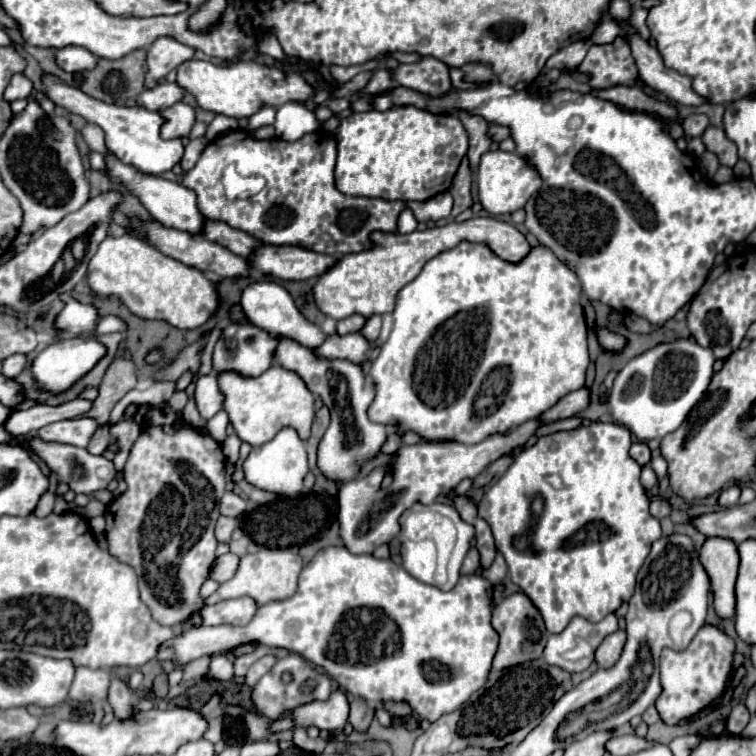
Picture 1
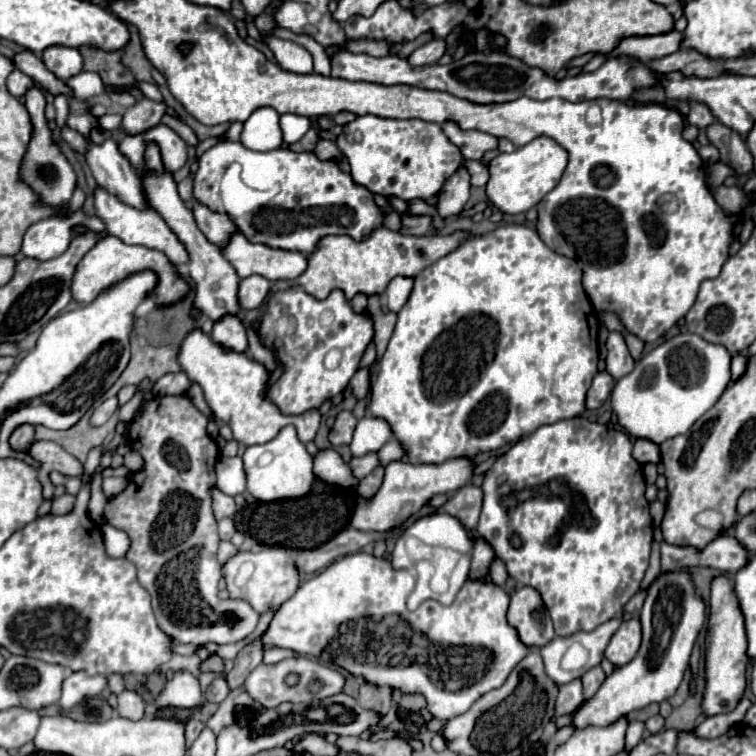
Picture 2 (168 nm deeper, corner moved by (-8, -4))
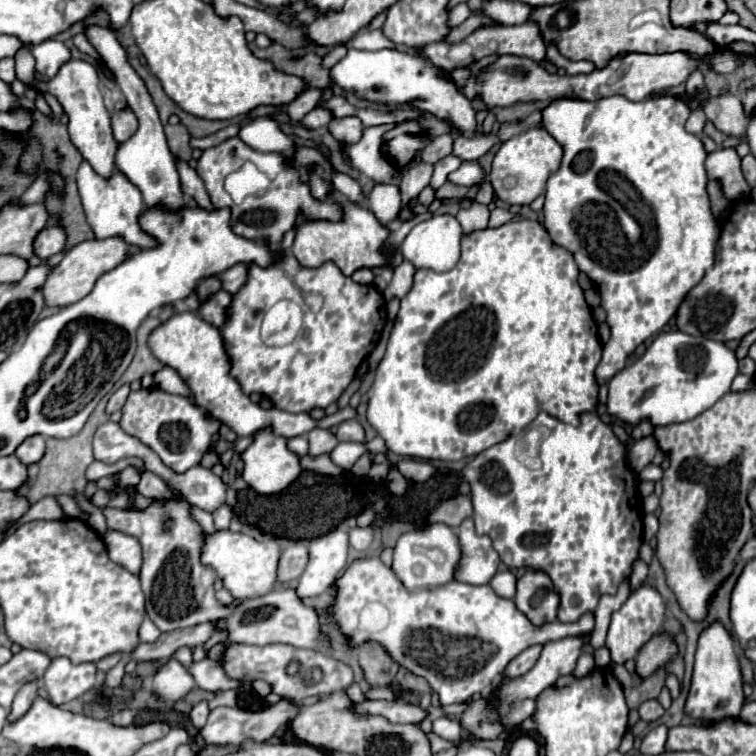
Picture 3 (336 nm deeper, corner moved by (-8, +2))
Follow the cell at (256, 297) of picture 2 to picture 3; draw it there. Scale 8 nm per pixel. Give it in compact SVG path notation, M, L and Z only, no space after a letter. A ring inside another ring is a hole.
M246 263L234 265L232 269L228 269L228 271L224 271L224 273L220 275L220 279L222 279L222 289L226 289L226 291L232 293L232 295L236 295L236 293L242 289L242 285L246 283L246 277L248 277L248 265L246 265Z

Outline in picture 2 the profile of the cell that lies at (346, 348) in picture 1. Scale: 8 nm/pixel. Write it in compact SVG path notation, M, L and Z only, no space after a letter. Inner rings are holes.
M284 289L284 291L274 291L268 295L268 301L264 305L264 311L258 319L258 339L264 347L268 347L270 351L274 351L278 355L278 363L282 365L284 373L278 377L278 381L274 381L268 387L268 399L278 405L278 409L284 415L300 415L308 409L318 409L324 401L334 399L336 395L340 395L346 385L350 383L352 375L358 369L358 363L368 347L368 343L374 337L374 323L372 317L364 311L364 313L354 313L354 309L350 307L348 299L344 297L344 293L340 289L332 289L330 295L326 299L316 299L314 295L306 293L306 291L292 291L292 289ZM296 319L296 333L290 336L290 327L286 331L283 330L283 322L289 323ZM338 351L338 363L334 367L326 367L326 355Z

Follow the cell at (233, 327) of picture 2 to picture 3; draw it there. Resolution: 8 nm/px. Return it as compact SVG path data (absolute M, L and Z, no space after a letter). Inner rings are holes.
M218 291L212 299L208 299L206 303L202 303L200 315L206 323L214 325L214 327L222 327L228 321L228 309L230 309L230 301L232 295L226 291Z

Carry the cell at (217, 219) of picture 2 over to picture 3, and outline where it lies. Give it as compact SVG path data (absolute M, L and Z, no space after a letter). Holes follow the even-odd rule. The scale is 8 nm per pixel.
M178 163L178 173L180 173L180 183L182 183L184 195L192 197L200 209L214 209L198 173L188 163Z

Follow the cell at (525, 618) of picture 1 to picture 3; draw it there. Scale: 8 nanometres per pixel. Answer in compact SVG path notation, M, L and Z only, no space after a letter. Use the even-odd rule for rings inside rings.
M526 571L518 579L514 603L532 625L546 625L556 619L558 595L554 593L552 581L546 573Z

